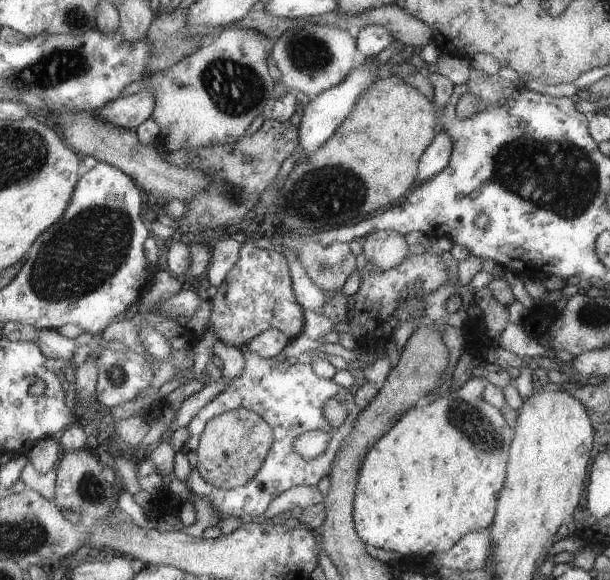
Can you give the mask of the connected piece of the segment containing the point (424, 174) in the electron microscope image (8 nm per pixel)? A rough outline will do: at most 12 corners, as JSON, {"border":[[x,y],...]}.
{"border":[[441,130],[420,162],[416,186],[449,166],[455,142]]}

